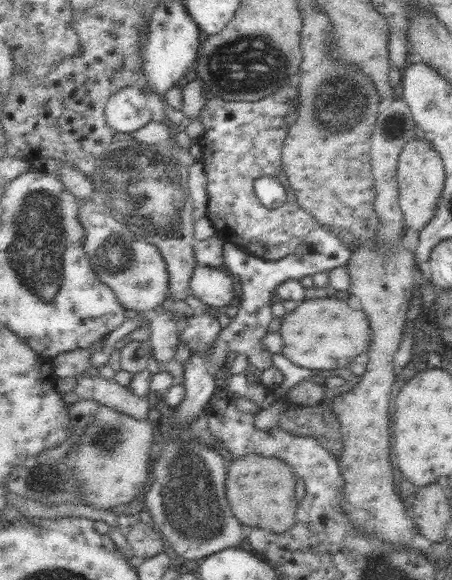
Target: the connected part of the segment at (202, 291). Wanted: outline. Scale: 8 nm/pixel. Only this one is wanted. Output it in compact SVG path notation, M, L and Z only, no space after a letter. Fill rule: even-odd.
M200 265L192 279L192 293L210 307L230 307L237 301L233 272Z

